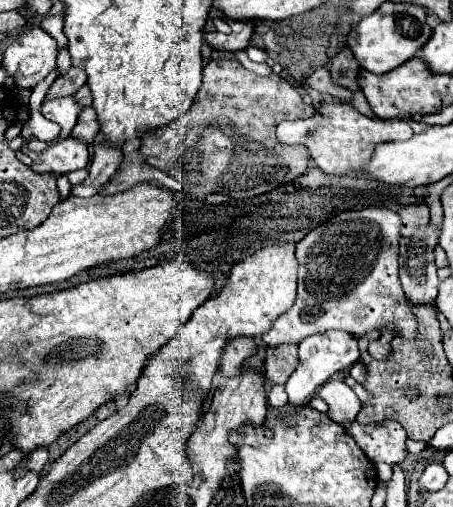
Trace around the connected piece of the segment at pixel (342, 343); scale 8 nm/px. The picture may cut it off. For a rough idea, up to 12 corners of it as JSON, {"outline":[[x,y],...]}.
{"outline":[[325,331],[299,343],[299,367],[285,383],[295,409],[359,359],[357,337]]}

